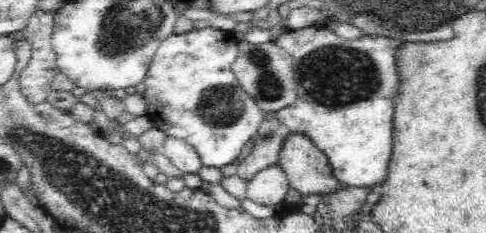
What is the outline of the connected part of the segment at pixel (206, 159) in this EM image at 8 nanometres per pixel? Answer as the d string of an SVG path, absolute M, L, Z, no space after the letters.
M208 23L200 24L193 31L170 35L157 48L144 79L144 99L148 108L146 116L166 136L186 143L197 151L203 167L227 167L240 159L259 133L261 121L265 119L257 101L249 96L238 82L232 63L238 53L238 42L230 27L212 28Z

